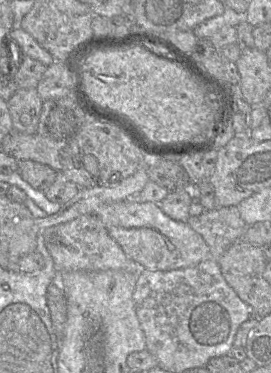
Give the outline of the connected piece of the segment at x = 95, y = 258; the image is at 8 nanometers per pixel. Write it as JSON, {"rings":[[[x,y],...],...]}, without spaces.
{"rings":[[[81,215],[69,222],[48,227],[43,231],[43,242],[58,272],[121,270],[138,275],[143,269],[126,255],[97,215]]]}

